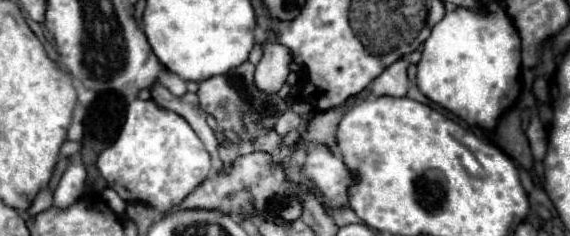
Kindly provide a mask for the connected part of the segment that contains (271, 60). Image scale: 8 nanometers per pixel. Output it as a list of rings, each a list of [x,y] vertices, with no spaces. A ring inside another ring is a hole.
[[[268,35],[268,43],[264,47],[264,55],[260,63],[256,65],[254,81],[256,89],[262,93],[278,93],[288,77],[288,65],[292,61],[292,55],[288,47],[282,47],[276,43],[274,35]]]

